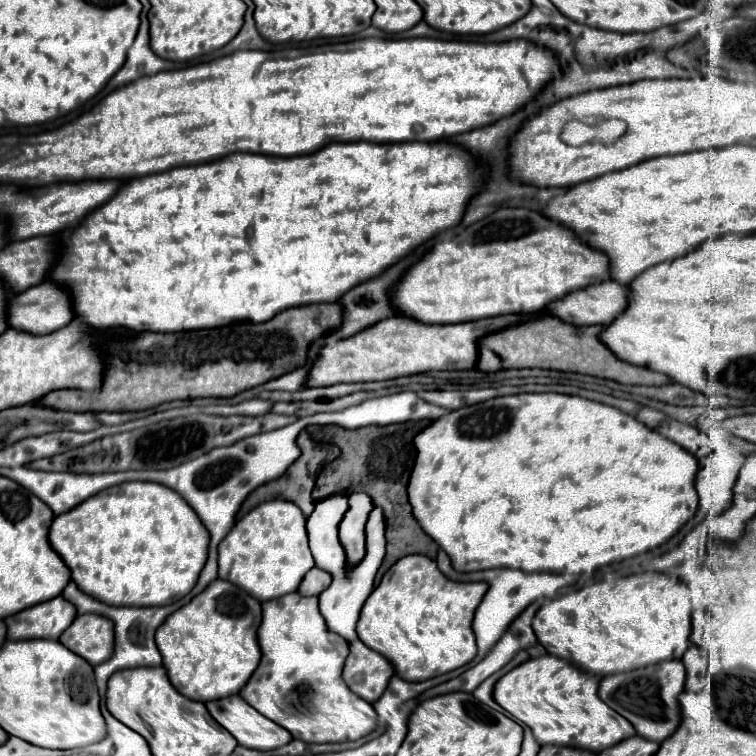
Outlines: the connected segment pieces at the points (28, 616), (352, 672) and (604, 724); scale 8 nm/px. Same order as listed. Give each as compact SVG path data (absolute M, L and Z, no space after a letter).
M57 596L53 600L41 602L33 608L21 610L9 618L5 618L7 624L7 638L9 640L29 640L29 638L59 638L61 632L65 632L65 628L69 628L69 624L73 624L77 612L73 608L73 604L69 604L69 600L65 600L63 596Z
M361 640L351 642L343 668L343 680L357 696L373 704L387 690L393 674L395 670L387 658L367 648Z
M539 656L515 666L495 684L495 702L515 720L531 728L541 746L571 746L589 752L603 752L613 744L635 734L629 720L609 708L597 696L599 678L577 670L573 664L557 656Z

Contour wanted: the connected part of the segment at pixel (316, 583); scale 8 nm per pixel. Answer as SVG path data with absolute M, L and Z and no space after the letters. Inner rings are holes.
M311 568L299 586L299 594L301 596L319 596L319 592L329 586L329 580L331 580L331 576L325 570Z

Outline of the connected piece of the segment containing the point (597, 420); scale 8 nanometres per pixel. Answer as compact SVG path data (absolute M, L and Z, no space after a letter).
M515 394L493 398L475 406L465 406L453 410L439 420L435 420L429 428L415 436L417 460L409 480L409 502L413 506L413 514L421 528L451 556L453 568L459 572L487 570L487 568L505 568L503 564L511 564L509 568L517 568L523 572L569 572L569 574L591 574L603 566L639 556L647 550L653 550L673 538L695 514L697 514L697 490L695 490L695 474L697 474L697 458L685 448L665 440L657 430L647 428L635 416L621 412L615 406L607 406L601 402L593 402L581 396L567 394Z

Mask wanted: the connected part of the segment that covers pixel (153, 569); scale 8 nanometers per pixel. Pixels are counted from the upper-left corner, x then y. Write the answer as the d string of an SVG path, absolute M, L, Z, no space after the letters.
M125 482L107 488L77 508L55 516L49 542L71 568L77 586L111 606L165 606L171 598L189 594L209 552L209 532L205 532L193 508L183 496L157 482Z

